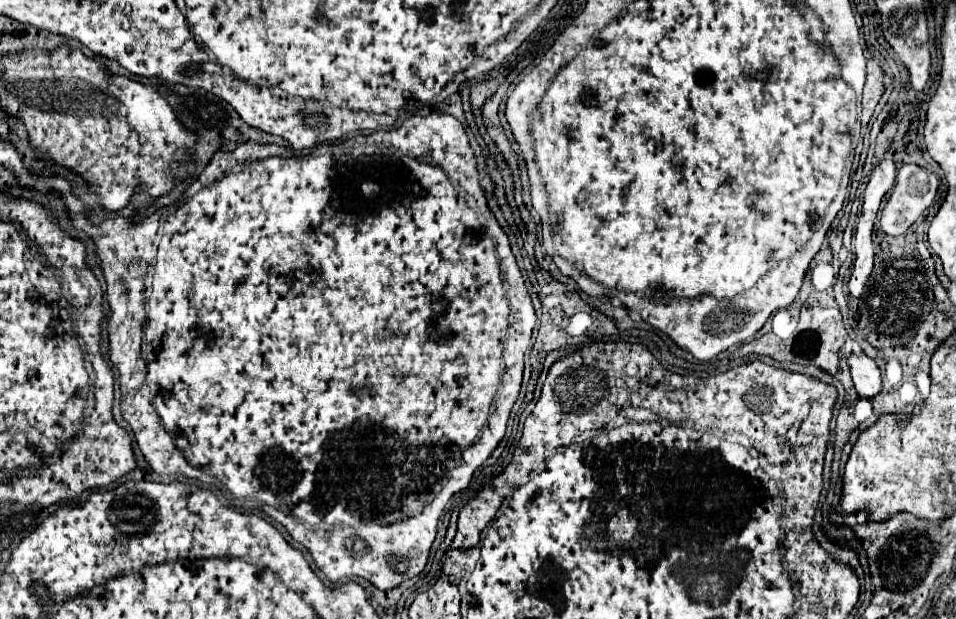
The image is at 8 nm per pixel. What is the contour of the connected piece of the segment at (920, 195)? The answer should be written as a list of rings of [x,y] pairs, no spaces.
[[[903,165],[899,171],[897,171],[897,181],[895,181],[895,187],[891,191],[891,197],[881,213],[881,229],[891,235],[891,237],[899,237],[903,235],[915,221],[917,217],[929,209],[933,205],[933,199],[935,199],[935,193],[937,193],[939,187],[939,179],[936,175],[933,175],[931,171],[919,167],[919,165]]]

